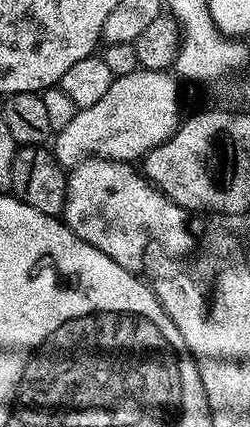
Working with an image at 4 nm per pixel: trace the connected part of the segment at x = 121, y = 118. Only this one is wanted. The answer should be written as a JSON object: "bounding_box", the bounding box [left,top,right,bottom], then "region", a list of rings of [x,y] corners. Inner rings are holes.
{"bounding_box":[54,68,182,167],"region":[[[141,68],[130,75],[113,77],[110,91],[98,103],[77,109],[73,121],[55,134],[54,152],[61,165],[71,167],[86,157],[136,163],[154,147],[166,143],[182,120],[180,89],[175,80],[171,72]]]}

